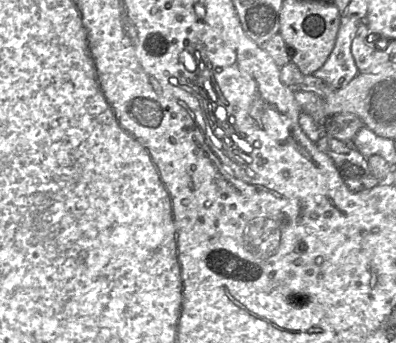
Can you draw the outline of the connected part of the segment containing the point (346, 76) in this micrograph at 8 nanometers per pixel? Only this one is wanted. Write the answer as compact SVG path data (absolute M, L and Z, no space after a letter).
M341 16L334 48L324 65L313 73L333 89L345 86L359 73L352 56L351 44L360 21L364 20Z

